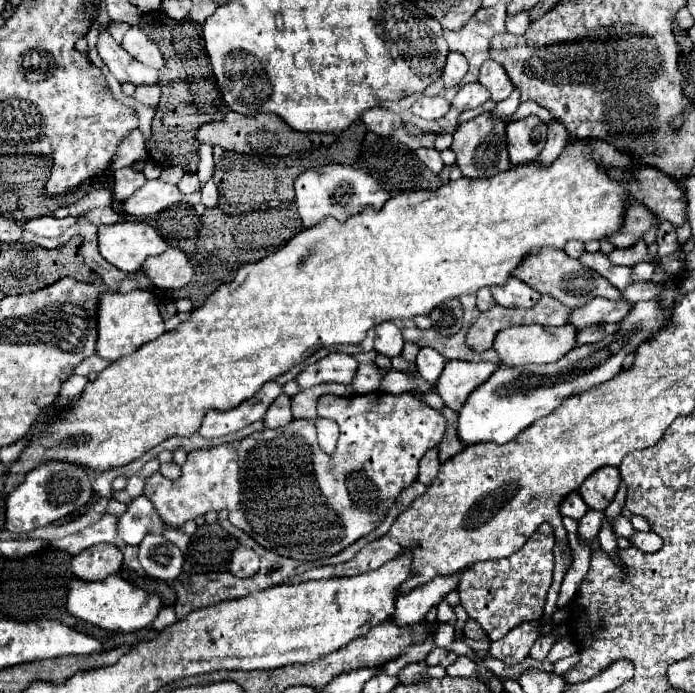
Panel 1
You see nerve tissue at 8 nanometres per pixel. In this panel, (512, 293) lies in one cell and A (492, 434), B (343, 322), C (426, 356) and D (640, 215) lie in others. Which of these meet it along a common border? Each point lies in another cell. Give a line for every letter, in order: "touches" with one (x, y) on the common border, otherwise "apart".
A: apart
B: touches (500, 285)
C: apart
D: apart

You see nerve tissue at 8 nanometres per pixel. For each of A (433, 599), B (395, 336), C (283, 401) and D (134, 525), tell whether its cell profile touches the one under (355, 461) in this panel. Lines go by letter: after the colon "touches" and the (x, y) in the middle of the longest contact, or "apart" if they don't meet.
A: apart
B: apart
C: touches (279, 428)
D: touches (154, 508)

